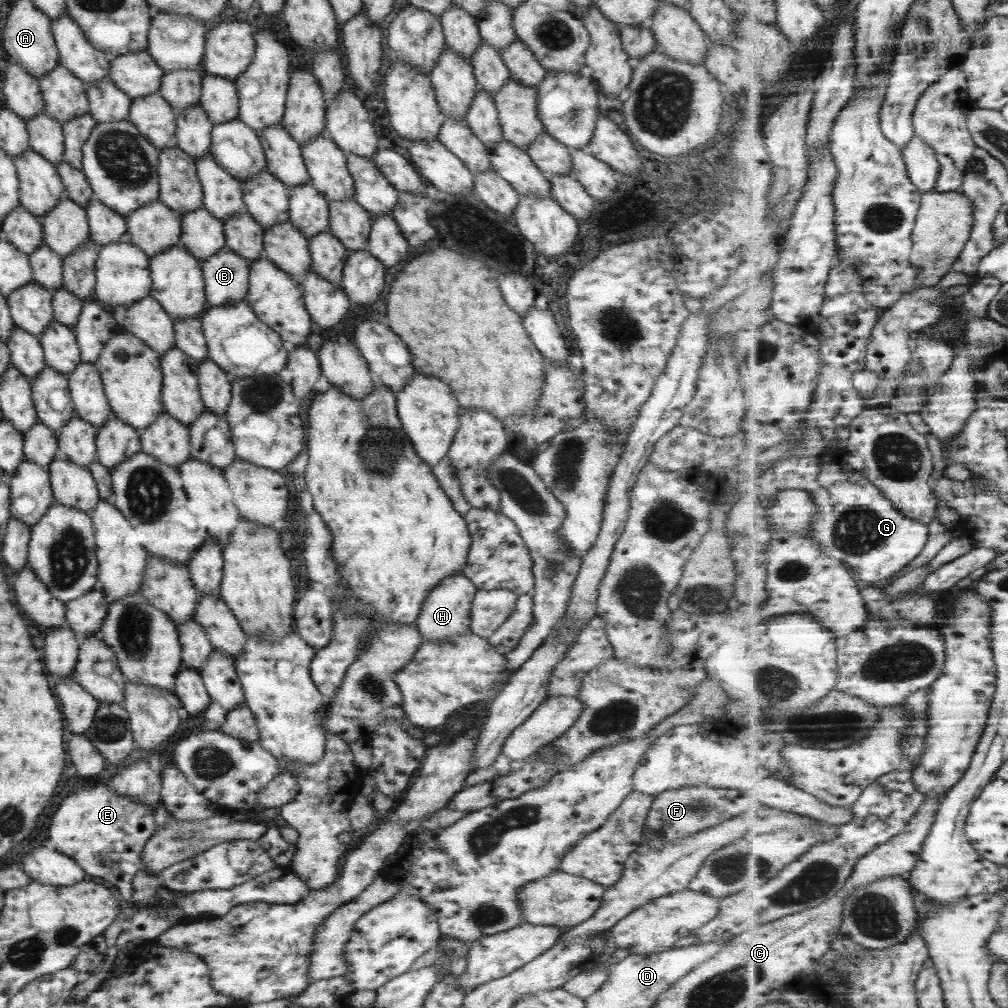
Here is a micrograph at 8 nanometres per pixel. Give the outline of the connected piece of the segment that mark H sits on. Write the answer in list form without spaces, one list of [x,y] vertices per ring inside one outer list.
[[[460,572],[441,580],[441,584],[437,584],[437,588],[433,588],[433,592],[429,592],[429,596],[425,597],[414,621],[422,640],[451,640],[470,632],[469,609],[475,591],[476,588],[470,583],[470,580]]]

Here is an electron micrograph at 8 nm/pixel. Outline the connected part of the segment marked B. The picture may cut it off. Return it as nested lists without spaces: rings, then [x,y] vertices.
[[[225,246],[201,261],[207,307],[221,307],[244,298],[248,289],[248,265],[247,260]]]

